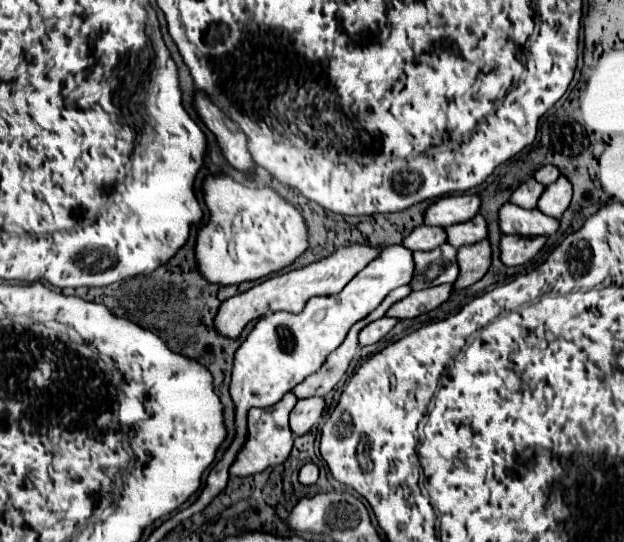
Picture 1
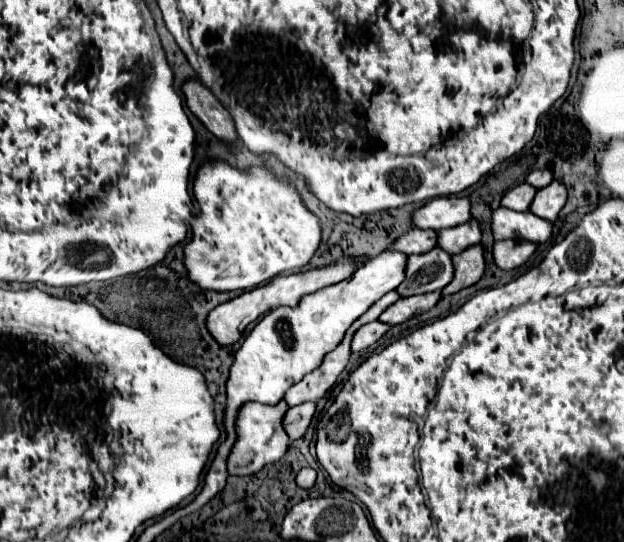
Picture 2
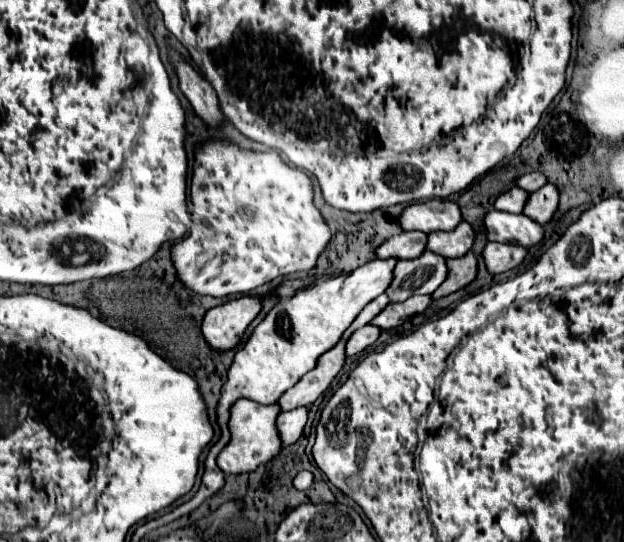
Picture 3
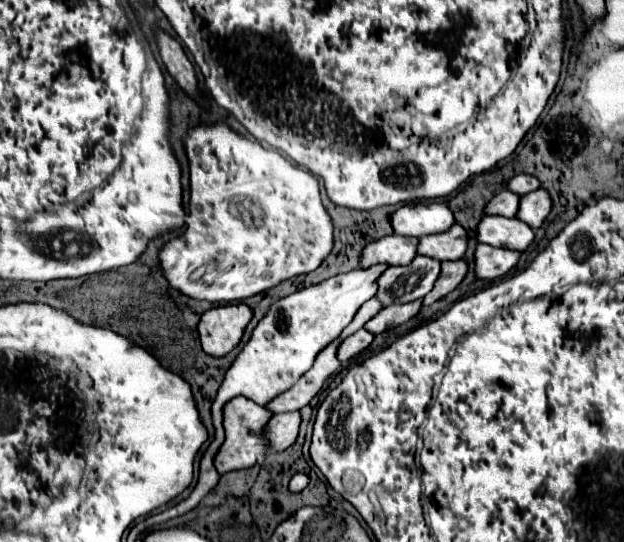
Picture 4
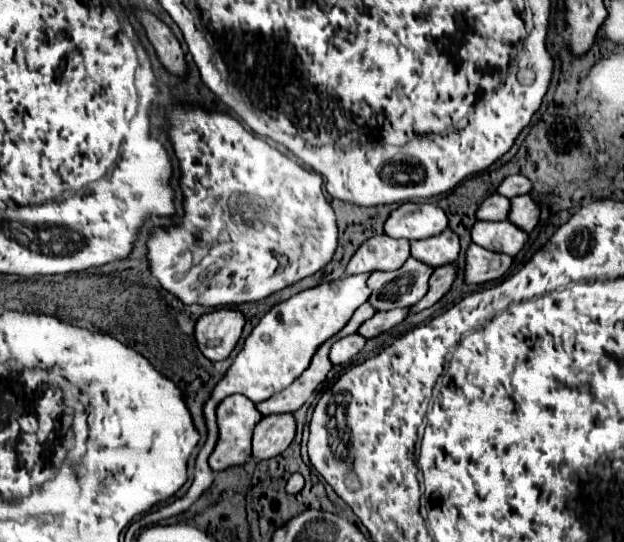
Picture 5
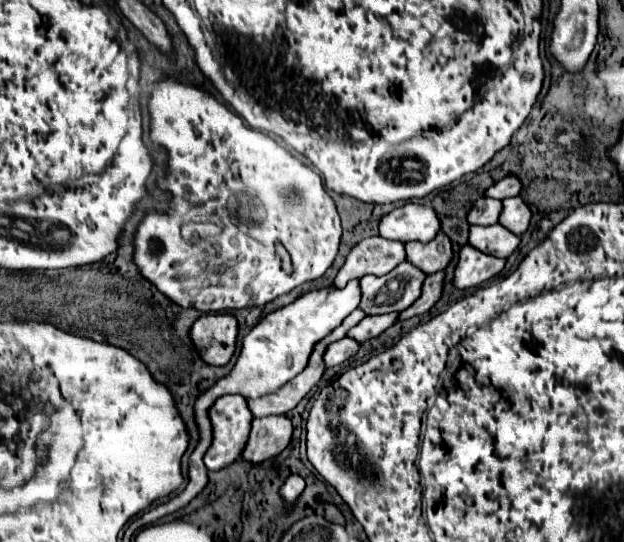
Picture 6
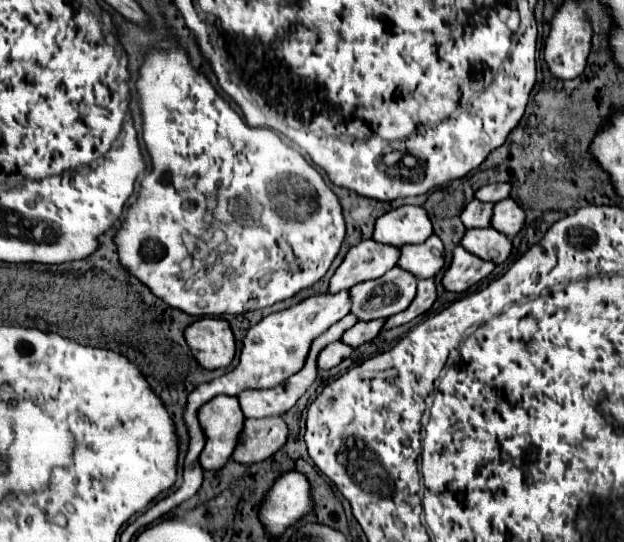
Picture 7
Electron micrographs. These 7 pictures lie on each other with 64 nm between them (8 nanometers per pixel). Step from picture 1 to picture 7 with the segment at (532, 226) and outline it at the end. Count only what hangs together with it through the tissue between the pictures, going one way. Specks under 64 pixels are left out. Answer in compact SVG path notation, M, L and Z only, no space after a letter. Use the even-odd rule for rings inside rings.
M474 228L466 230L464 240L460 240L468 252L476 254L482 260L490 260L494 264L502 264L512 250L512 242L508 236L496 232L494 228Z

